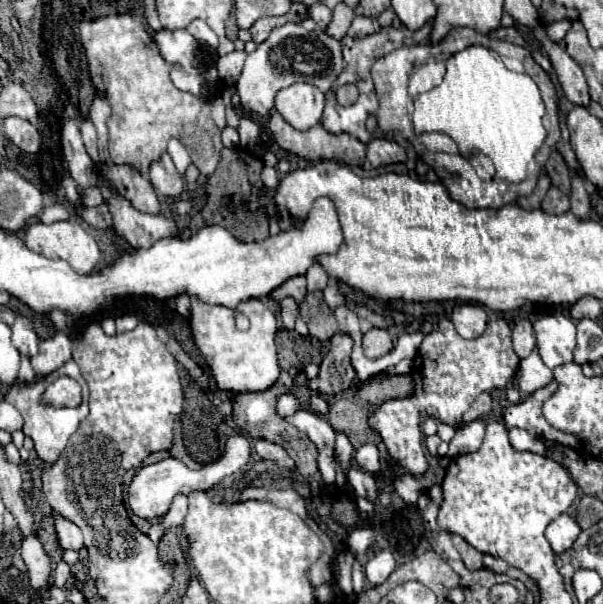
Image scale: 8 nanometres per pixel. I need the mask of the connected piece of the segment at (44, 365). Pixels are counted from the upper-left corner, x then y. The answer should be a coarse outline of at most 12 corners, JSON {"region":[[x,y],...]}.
{"region":[[57,333],[39,343],[31,363],[49,375],[71,359],[71,337]]}

